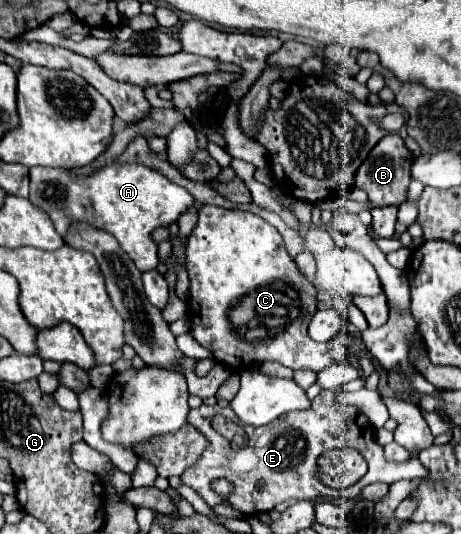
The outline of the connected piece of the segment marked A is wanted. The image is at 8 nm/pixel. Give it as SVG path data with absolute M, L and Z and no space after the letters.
M114 163L90 175L74 175L72 169L32 167L28 199L52 219L62 237L74 221L88 221L88 225L108 231L140 271L150 271L158 265L158 247L150 239L150 233L160 225L176 221L194 201L186 189L170 183L162 173L142 163Z

